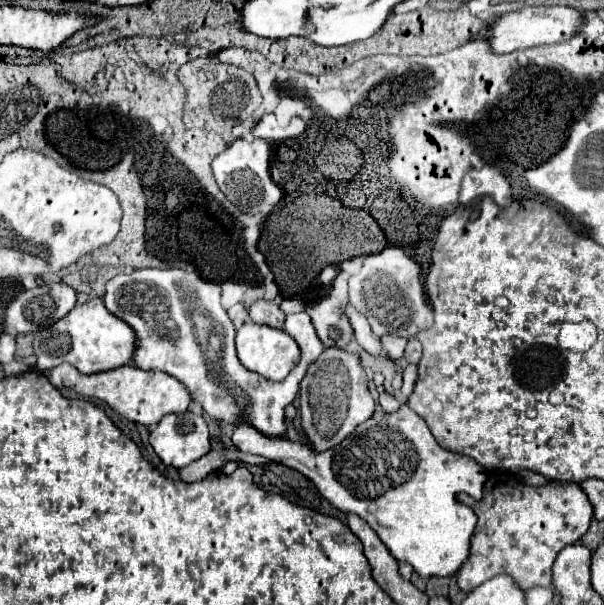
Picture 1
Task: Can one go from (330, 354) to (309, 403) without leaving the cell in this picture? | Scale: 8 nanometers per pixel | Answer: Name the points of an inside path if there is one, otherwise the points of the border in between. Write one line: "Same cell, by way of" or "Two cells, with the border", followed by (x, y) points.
Same cell, by way of (325, 380)

